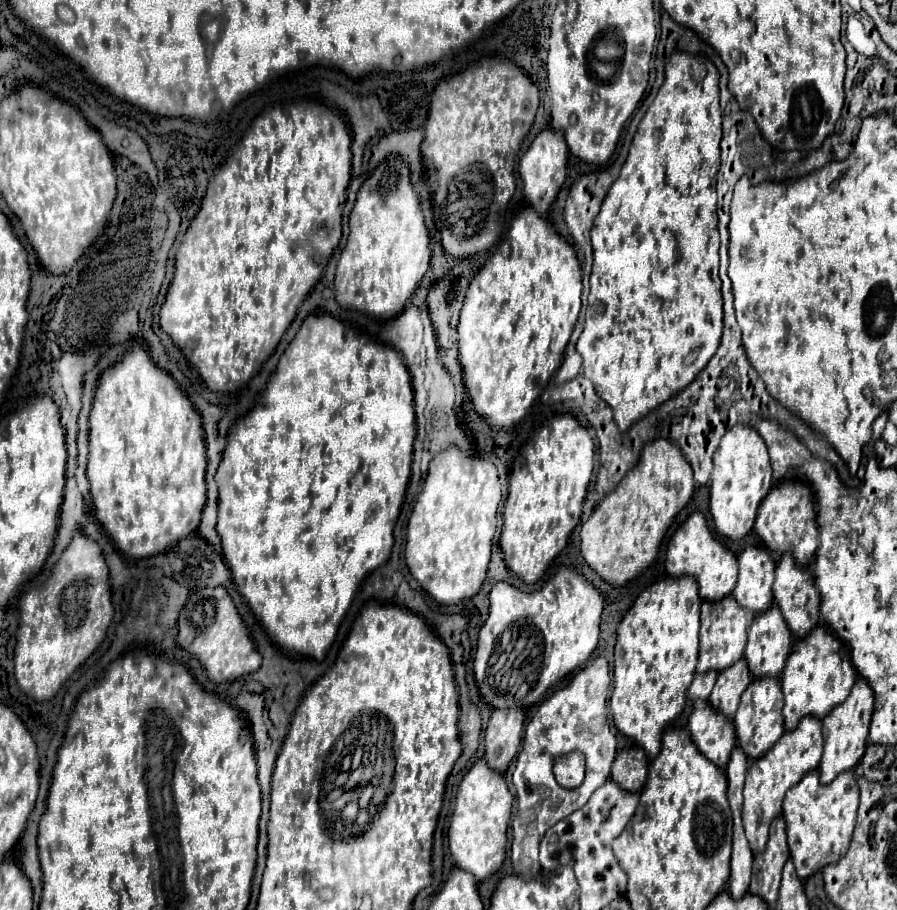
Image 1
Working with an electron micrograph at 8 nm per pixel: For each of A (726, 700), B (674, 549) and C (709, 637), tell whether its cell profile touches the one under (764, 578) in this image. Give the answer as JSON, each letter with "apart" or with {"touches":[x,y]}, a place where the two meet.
{"A":"apart","B":{"touches":[737,573]},"C":{"touches":[741,605]}}

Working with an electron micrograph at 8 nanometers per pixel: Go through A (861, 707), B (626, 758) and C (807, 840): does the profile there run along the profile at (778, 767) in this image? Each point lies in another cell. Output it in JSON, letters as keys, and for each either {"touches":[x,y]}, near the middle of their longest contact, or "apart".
{"A":{"touches":[823,742]},"B":"apart","C":{"touches":[793,786]}}

